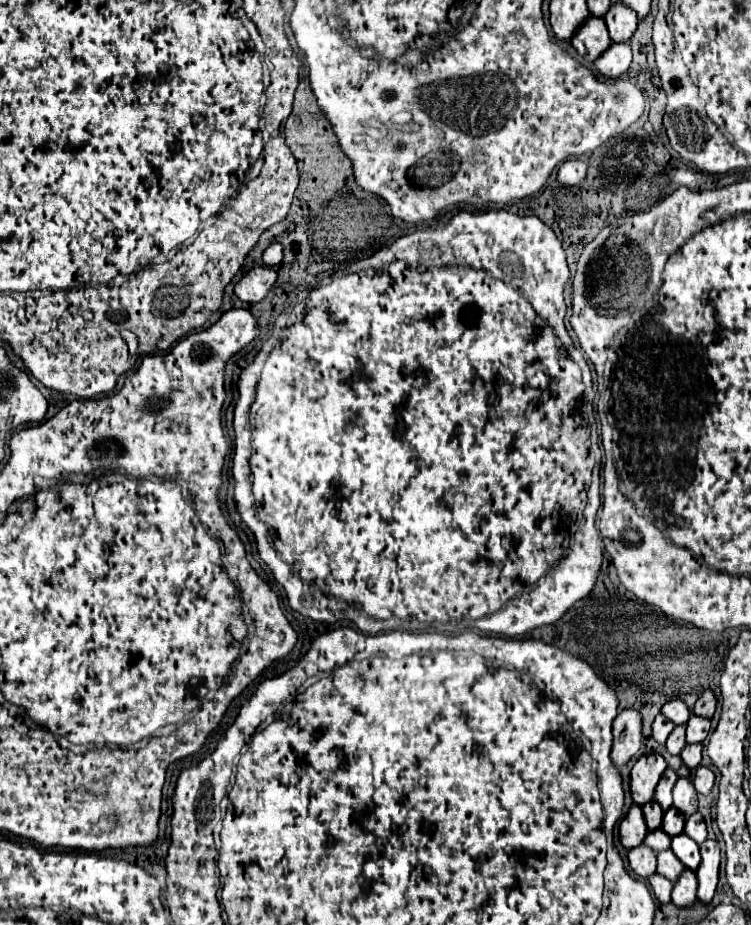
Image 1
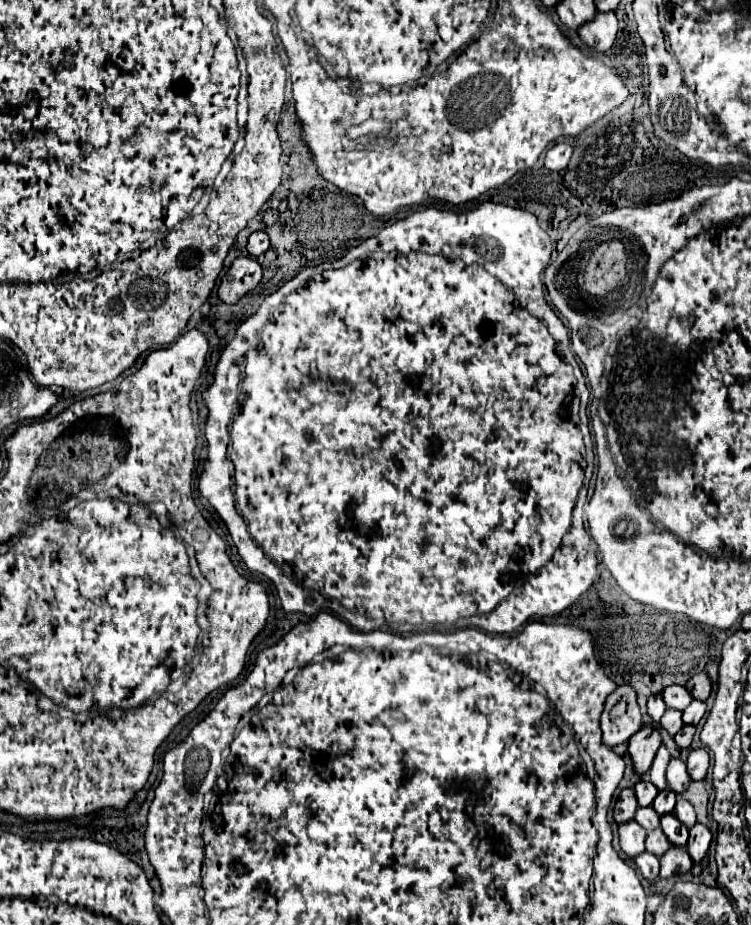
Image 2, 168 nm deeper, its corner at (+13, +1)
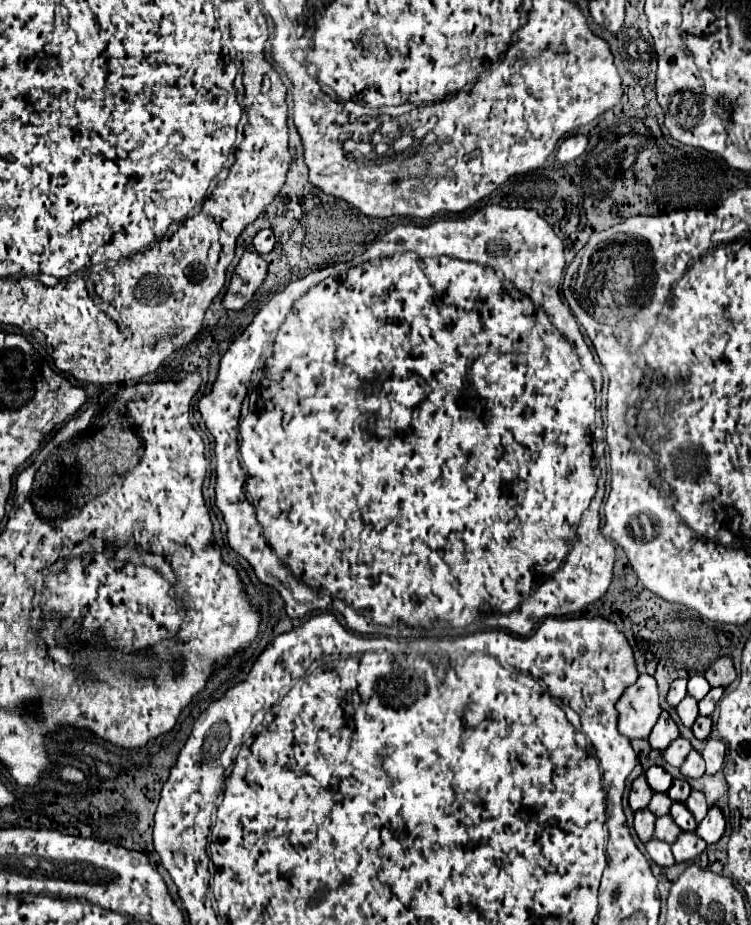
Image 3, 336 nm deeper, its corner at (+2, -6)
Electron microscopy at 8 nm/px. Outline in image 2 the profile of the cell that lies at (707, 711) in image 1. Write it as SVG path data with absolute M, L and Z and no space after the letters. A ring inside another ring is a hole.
M697 673L689 679L687 683L687 691L691 693L693 699L697 701L707 701L711 695L711 681L707 677L707 673Z

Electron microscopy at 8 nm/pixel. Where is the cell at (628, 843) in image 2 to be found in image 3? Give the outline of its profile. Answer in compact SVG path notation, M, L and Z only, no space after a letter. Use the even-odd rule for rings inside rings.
M642 808L642 810L636 810L636 818L634 818L634 828L638 832L638 838L642 842L648 842L654 834L654 820L656 816L648 810L648 808Z

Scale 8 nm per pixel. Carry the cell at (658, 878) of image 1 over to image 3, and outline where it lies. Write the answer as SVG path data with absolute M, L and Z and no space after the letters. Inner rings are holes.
M652 838L652 840L646 842L646 850L648 850L652 862L656 862L658 866L672 866L674 864L674 856L670 852L670 844L668 842Z

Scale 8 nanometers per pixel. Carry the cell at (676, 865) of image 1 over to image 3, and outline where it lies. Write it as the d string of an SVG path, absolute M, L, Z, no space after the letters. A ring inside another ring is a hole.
M670 814L656 818L656 832L654 832L654 836L658 840L664 840L664 842L672 844L674 838L678 838L678 832L680 832L680 828L676 826L676 822L672 820Z

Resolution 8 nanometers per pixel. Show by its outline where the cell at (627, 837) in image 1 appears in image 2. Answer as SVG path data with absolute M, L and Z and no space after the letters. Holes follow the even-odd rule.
M623 789L619 799L617 799L617 805L613 809L613 819L617 825L623 825L627 821L631 821L635 817L635 811L637 811L637 801L635 801L635 793L633 789Z

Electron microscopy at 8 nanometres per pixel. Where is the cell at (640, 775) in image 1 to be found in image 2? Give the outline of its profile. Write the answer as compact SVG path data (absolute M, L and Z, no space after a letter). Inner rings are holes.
M649 725L641 727L641 731L635 737L631 737L631 741L629 741L629 757L631 757L633 769L635 769L635 773L639 777L643 777L649 771L659 747L661 747L661 737Z

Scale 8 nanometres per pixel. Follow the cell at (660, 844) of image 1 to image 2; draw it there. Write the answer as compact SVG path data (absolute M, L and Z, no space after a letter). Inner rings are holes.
M649 807L649 809L637 809L635 821L637 821L645 831L653 831L653 829L659 827L659 815L655 813L653 807Z

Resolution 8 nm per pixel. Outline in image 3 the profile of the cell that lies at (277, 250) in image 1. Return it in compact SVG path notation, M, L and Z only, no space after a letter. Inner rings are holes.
M264 228L264 230L260 230L256 236L254 236L254 248L256 248L256 252L260 252L260 254L266 254L266 252L270 252L272 248L274 248L274 232L270 230L270 228Z

